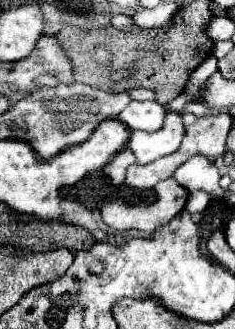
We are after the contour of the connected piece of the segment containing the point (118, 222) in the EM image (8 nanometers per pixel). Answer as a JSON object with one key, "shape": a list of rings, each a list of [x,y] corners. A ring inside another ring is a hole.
{"shape":[[[167,178],[155,186],[157,200],[147,206],[131,206],[123,200],[113,200],[101,208],[103,222],[117,230],[137,228],[145,234],[151,234],[157,226],[173,220],[187,202],[189,192],[179,186],[173,178]]]}

